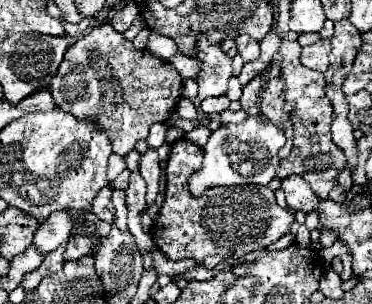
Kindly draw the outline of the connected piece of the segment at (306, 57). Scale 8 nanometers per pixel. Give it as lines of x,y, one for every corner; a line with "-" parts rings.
318,40
312,46
302,48
302,64
316,72
326,72
328,68
328,54
330,54
330,40

